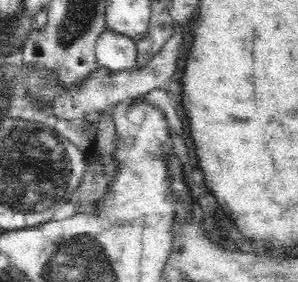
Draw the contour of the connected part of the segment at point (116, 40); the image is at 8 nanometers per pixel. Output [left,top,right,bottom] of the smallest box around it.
[95,27,137,72]

